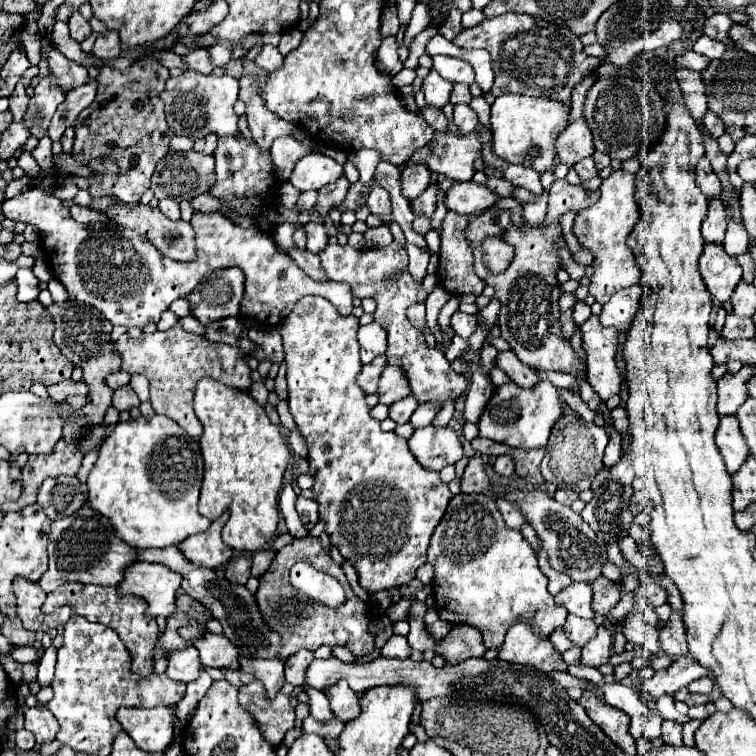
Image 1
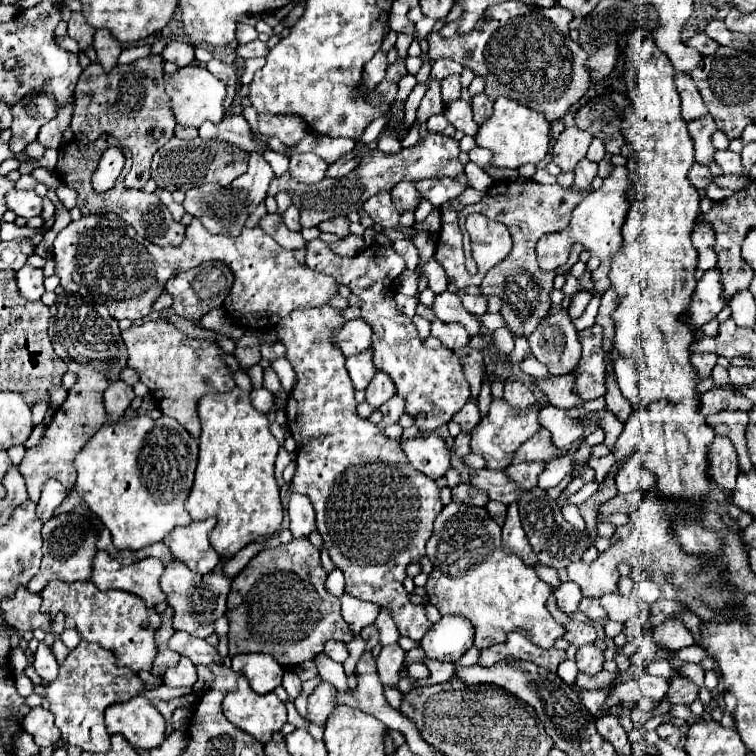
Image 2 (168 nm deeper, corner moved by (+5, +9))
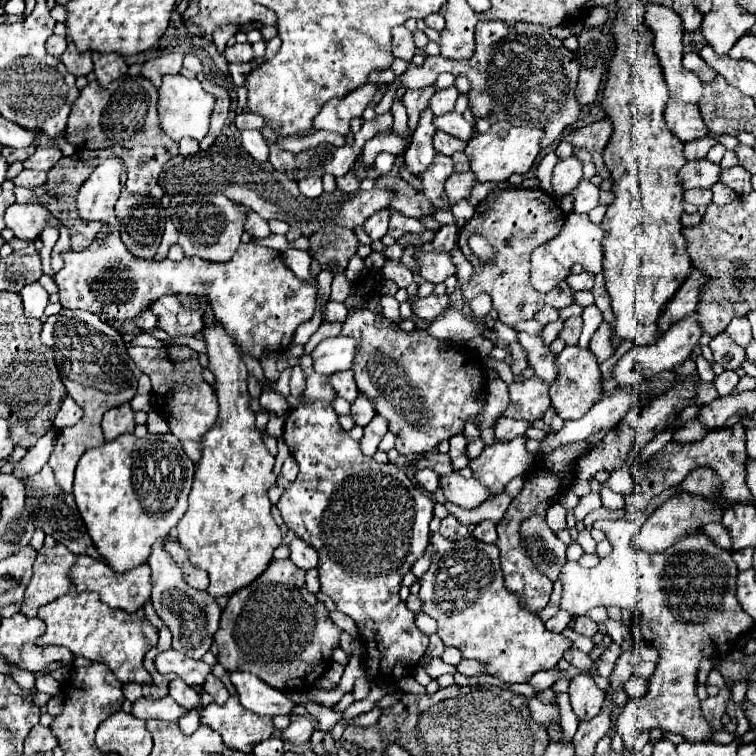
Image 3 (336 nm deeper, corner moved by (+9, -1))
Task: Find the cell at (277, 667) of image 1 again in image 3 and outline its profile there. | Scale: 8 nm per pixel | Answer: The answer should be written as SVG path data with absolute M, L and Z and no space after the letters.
M233 671L229 677L239 693L241 705L257 715L289 715L295 707L295 703L283 691L269 687L253 673Z

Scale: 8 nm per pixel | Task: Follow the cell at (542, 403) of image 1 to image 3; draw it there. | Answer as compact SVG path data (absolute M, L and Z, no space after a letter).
M519 435L511 441L493 441L485 445L479 457L469 461L473 477L489 487L495 495L505 489L505 485L525 473L533 463L533 453L527 451L527 435Z

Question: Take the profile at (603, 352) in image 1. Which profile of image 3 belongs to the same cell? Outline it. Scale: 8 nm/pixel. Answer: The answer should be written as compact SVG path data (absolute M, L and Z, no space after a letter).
M569 345L557 355L557 365L561 367L561 375L553 387L549 387L551 405L555 407L557 415L563 419L581 419L603 395L601 391L601 371L597 365L595 355L589 349L579 345Z

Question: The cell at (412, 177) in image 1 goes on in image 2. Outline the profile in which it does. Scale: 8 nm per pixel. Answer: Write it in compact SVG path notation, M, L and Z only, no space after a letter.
M401 181L397 187L393 187L391 199L393 199L399 213L415 211L419 207L419 203L421 203L421 199L417 197L417 189L415 189L415 185L411 181Z

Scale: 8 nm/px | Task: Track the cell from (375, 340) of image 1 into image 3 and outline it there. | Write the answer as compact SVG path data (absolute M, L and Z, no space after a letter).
M347 335L323 339L311 353L313 367L323 375L333 375L337 371L351 369L355 359L355 349L357 349L357 341Z

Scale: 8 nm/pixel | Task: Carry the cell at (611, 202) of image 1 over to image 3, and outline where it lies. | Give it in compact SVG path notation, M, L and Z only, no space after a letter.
M569 213L567 223L563 225L561 233L555 239L539 245L531 253L531 285L541 293L551 291L553 287L557 287L561 283L563 277L569 275L569 269L573 263L583 265L583 269L593 275L601 273L601 269L603 269L601 267L601 261L603 261L601 241L603 239L605 239L605 231L601 229L601 225L593 223L587 213Z

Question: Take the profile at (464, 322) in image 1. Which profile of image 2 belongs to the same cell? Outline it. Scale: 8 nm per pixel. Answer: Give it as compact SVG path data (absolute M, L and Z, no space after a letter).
M449 291L439 293L433 301L433 311L435 311L437 319L441 319L443 323L451 323L451 321L461 323L469 331L471 337L481 333L479 319L475 315L471 315L469 311L465 311L459 295L455 295L455 293L449 293Z

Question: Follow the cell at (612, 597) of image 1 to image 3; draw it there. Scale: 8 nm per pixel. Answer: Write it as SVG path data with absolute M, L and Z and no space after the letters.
M575 617L575 623L573 623L573 631L577 631L577 633L581 633L581 635L585 635L585 637L593 637L595 633L597 633L597 623L595 621L591 621L589 617Z

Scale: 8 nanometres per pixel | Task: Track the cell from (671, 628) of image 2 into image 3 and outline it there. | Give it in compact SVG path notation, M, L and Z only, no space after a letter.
M697 467L679 485L653 497L637 519L595 521L593 527L601 529L613 545L611 555L601 557L601 561L591 569L567 561L559 575L565 587L561 609L577 617L587 615L593 607L627 607L633 611L633 631L655 645L661 653L657 669L649 677L647 693L641 699L629 699L615 721L615 731L623 737L625 747L633 747L635 737L653 727L679 733L687 741L707 741L713 735L713 727L705 721L699 697L695 695L699 661L703 657L713 661L725 659L725 655L737 647L737 639L755 627L755 621L743 611L735 595L739 571L733 563L731 551L717 547L703 529L681 537L661 553L633 549L633 539L641 523L645 523L661 503L683 491L717 503L717 499L721 499L723 483L713 469Z

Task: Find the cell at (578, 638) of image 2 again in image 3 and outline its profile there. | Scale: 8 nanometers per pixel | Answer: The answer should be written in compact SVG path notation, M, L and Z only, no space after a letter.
M571 647L569 651L565 651L563 657L565 657L571 665L575 665L575 667L579 667L579 669L583 669L583 671L587 671L587 669L593 665L593 659L589 657L589 653L583 653L583 651L575 649L575 647Z

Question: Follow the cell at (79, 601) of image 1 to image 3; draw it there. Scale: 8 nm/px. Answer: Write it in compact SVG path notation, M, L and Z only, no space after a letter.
M67 593L39 607L39 619L47 625L47 631L37 639L39 645L63 645L75 657L101 661L121 683L151 683L151 675L143 667L143 657L157 643L157 627L149 623L143 609L133 615L107 607L97 593Z

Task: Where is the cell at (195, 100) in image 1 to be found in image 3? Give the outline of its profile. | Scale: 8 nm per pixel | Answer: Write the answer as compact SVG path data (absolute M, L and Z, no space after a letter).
M165 75L159 87L159 119L161 129L175 141L191 137L201 141L209 133L209 119L215 107L215 97L207 93L199 79L187 79L183 75Z

